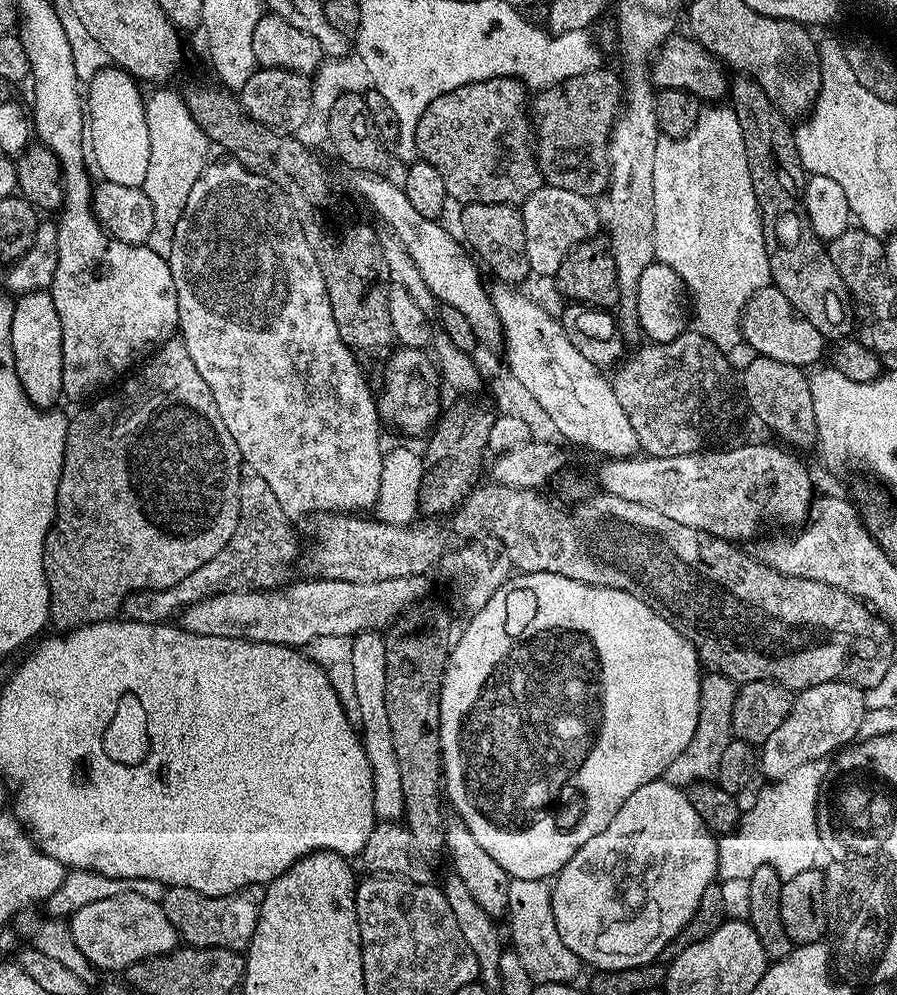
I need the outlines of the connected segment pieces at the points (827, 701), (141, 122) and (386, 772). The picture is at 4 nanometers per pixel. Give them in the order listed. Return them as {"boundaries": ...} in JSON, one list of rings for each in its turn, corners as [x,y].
{"boundaries":[[[[841,680],[822,682],[797,691],[790,714],[786,714],[786,722],[782,722],[759,749],[759,775],[764,775],[765,781],[775,782],[798,770],[798,766],[806,766],[806,762],[828,758],[831,752],[846,747],[860,736],[865,711],[863,691]]],[[[115,66],[104,68],[86,84],[86,132],[90,137],[90,160],[94,168],[96,163],[103,179],[118,182],[118,186],[141,187],[150,161],[150,130],[146,126],[144,109],[146,96],[140,93],[139,87],[141,85],[128,72]]],[[[379,631],[359,632],[351,637],[354,662],[354,695],[358,698],[358,735],[370,758],[370,770],[374,782],[374,812],[381,821],[399,821],[404,815],[402,774],[398,771],[398,754],[394,754],[394,730],[390,730],[390,718],[386,715],[386,642]]]]}

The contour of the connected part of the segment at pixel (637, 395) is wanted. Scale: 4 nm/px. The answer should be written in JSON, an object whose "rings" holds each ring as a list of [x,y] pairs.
{"rings":[[[686,330],[665,344],[648,342],[645,345],[632,357],[629,355],[610,376],[614,394],[618,394],[618,402],[622,402],[622,410],[626,410],[630,426],[634,426],[640,448],[649,456],[674,458],[678,454],[702,452],[715,445],[712,443],[722,439],[736,420],[736,404],[732,401],[734,372],[732,376],[732,368],[724,357],[727,355],[695,330]]]}

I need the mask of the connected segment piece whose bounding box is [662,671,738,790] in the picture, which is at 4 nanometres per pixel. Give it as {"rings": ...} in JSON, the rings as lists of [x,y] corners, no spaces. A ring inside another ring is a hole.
{"rings":[[[709,671],[700,678],[700,709],[698,710],[698,730],[694,730],[694,738],[690,746],[666,766],[663,780],[678,789],[684,790],[693,784],[708,782],[717,775],[722,754],[726,746],[734,739],[732,735],[732,719],[734,718],[734,702],[738,685],[736,681],[726,678],[721,672]]]}

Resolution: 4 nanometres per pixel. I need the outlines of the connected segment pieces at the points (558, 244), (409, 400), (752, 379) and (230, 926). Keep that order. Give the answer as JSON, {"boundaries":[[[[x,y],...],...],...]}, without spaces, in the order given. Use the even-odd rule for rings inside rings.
{"boundaries":[[[[549,184],[530,194],[520,206],[523,232],[526,234],[526,258],[528,267],[540,276],[555,277],[558,266],[568,253],[585,240],[593,239],[601,231],[600,209],[589,197],[574,194],[574,190],[562,190]]],[[[403,346],[397,347],[387,357],[386,363],[388,365],[384,368],[384,389],[381,392],[379,389],[376,396],[376,410],[380,414],[381,421],[388,423],[389,420],[398,431],[405,432],[408,436],[416,436],[419,432],[427,433],[440,419],[442,413],[442,404],[440,406],[442,380],[435,363],[425,349]]],[[[753,355],[752,361],[744,368],[744,373],[739,373],[738,384],[744,387],[744,400],[748,403],[748,408],[773,432],[776,436],[781,436],[785,440],[785,445],[796,448],[812,448],[817,447],[816,438],[816,419],[814,418],[814,400],[810,394],[810,386],[808,385],[809,373],[803,368],[794,366],[790,362],[777,362],[774,358],[766,358],[765,356]]],[[[169,887],[162,901],[166,918],[176,930],[177,937],[193,948],[229,948],[243,953],[252,941],[258,926],[258,914],[264,901],[264,888],[243,888],[229,896],[207,896],[198,890]]]]}

